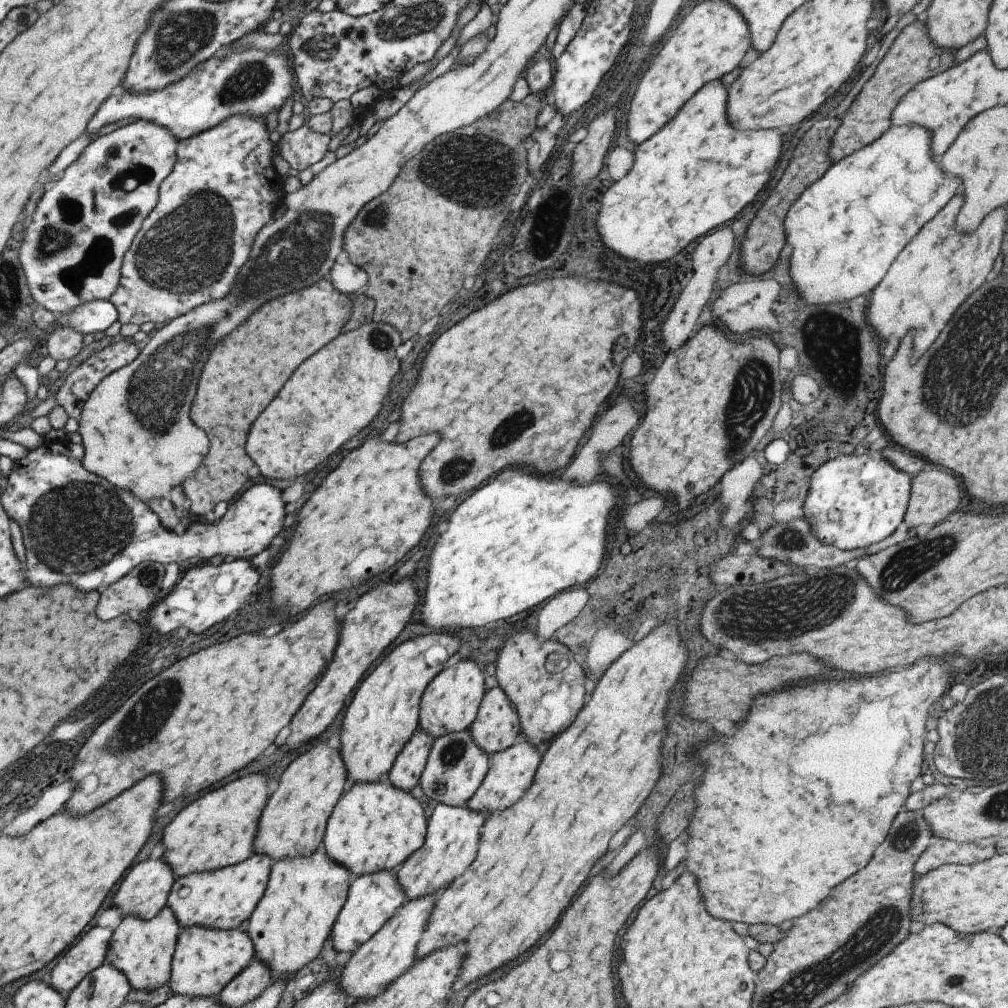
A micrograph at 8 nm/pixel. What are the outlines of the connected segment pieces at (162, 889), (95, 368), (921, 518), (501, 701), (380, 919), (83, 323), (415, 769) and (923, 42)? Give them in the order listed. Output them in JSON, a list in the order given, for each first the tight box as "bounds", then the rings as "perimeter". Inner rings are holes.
[{"bounds":[113,860,175,921],"perimeter":[[[145,860],[129,868],[125,884],[121,884],[113,898],[122,920],[131,915],[148,921],[161,911],[167,904],[168,892],[175,880],[172,874],[168,863],[161,860]]]},{"bounds":[57,339,140,421],"perimeter":[[[124,339],[105,347],[101,351],[93,353],[68,375],[65,382],[57,392],[57,404],[63,405],[70,416],[79,421],[84,408],[88,403],[89,397],[92,395],[92,392],[100,386],[100,382],[103,379],[107,379],[112,372],[115,372],[116,370],[123,368],[126,364],[131,363],[132,360],[136,358],[139,348],[140,345],[132,344],[131,341]]]},{"bounds":[903,465,961,532],"perimeter":[[[926,465],[910,477],[910,493],[908,505],[903,517],[903,522],[908,526],[909,531],[913,532],[916,526],[933,526],[941,522],[947,516],[951,516],[959,499],[961,498],[961,488],[957,477],[951,476],[947,470]]]},{"bounds":[469,687,520,756],"perimeter":[[[499,687],[484,693],[469,734],[487,756],[504,751],[516,742],[520,734],[518,714]]]},{"bounds":[330,870,405,954],"perimeter":[[[395,870],[379,871],[372,875],[352,878],[345,902],[330,930],[330,941],[336,953],[349,954],[349,952],[355,951],[360,944],[368,941],[405,902],[403,891],[398,886],[394,874]]]},{"bounds":[57,301,120,335],"perimeter":[[[93,301],[78,307],[73,313],[59,315],[57,327],[71,325],[84,335],[97,334],[120,320],[117,307],[111,301]]]},{"bounds":[387,731,433,794],"perimeter":[[[413,731],[388,770],[387,778],[393,787],[410,794],[410,790],[418,784],[433,741],[424,732]]]},{"bounds":[828,22,955,163],"perimeter":[[[915,22],[899,32],[897,42],[893,40],[887,54],[877,64],[873,76],[864,83],[852,104],[839,118],[840,123],[828,146],[828,157],[833,163],[877,140],[891,126],[889,115],[901,97],[917,83],[942,73],[952,64],[951,56],[954,56],[955,50],[937,50],[933,44],[929,44],[929,37],[925,34],[923,24]]]}]

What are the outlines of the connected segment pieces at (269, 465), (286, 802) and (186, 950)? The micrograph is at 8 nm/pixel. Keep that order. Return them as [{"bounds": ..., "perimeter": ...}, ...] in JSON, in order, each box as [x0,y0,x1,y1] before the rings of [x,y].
[{"bounds":[245,320,400,480],"perimeter":[[[371,320],[335,336],[329,344],[325,344],[325,348],[317,350],[303,364],[299,364],[273,402],[269,402],[267,408],[255,418],[253,430],[247,434],[245,454],[253,460],[261,476],[275,480],[293,480],[303,476],[333,454],[341,444],[359,434],[379,412],[383,398],[389,392],[389,384],[399,370],[395,348],[400,343],[400,334],[393,325]]]},{"bounds":[252,744,347,865],"perimeter":[[[317,744],[309,752],[297,756],[275,784],[277,788],[267,798],[252,842],[252,854],[268,856],[271,865],[285,857],[308,857],[321,844],[327,819],[347,787],[338,748]]]},{"bounds":[169,928,253,999],"perimeter":[[[183,928],[172,956],[169,982],[171,992],[190,999],[215,997],[250,963],[253,956],[253,945],[246,932],[237,929]]]}]

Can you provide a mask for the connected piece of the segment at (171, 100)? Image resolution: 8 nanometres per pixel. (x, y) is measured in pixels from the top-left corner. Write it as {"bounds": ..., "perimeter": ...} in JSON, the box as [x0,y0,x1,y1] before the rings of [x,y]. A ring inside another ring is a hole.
{"bounds":[87,48,292,143],"perimeter":[[[285,48],[277,50],[248,49],[231,52],[222,60],[218,55],[209,57],[195,67],[179,83],[168,85],[161,91],[140,94],[117,88],[103,104],[101,112],[89,122],[87,134],[97,136],[107,124],[125,120],[129,116],[159,123],[173,132],[177,143],[211,128],[231,115],[263,117],[267,112],[278,112],[285,98],[291,95],[292,66]]]}

